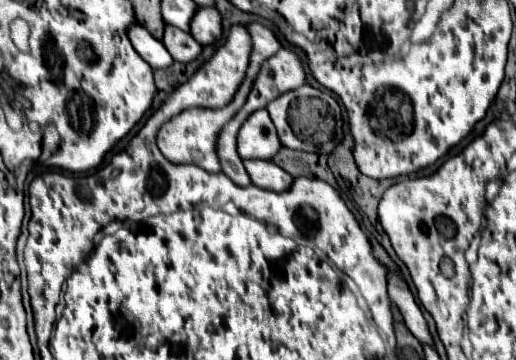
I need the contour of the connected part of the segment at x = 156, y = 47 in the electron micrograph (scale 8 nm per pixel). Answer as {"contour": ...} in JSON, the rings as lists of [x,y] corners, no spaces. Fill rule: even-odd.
{"contour":[[[143,25],[129,29],[129,37],[131,37],[137,53],[141,53],[141,57],[145,61],[149,61],[149,65],[153,69],[169,69],[175,63],[173,57],[169,55],[169,51],[165,49],[165,45],[161,41],[157,41]]]}

